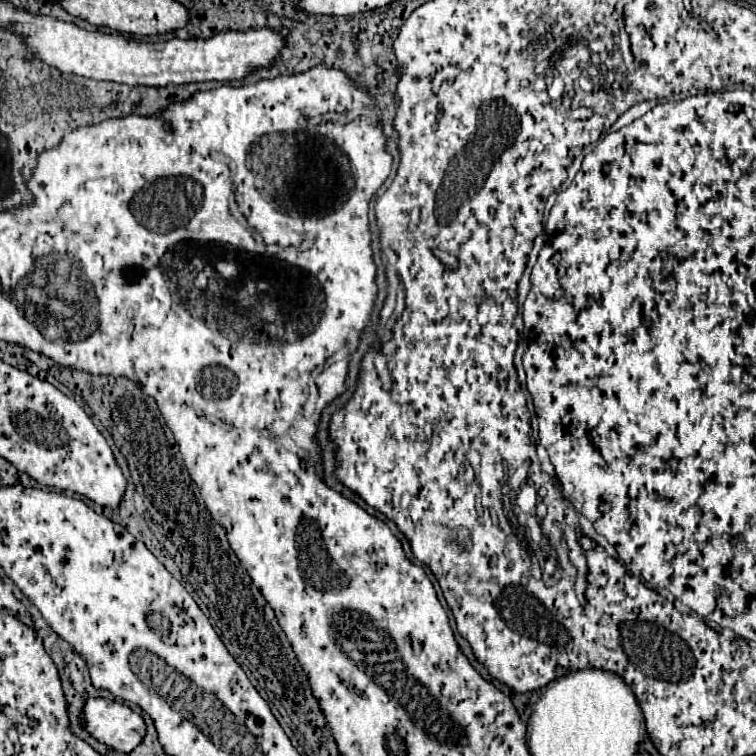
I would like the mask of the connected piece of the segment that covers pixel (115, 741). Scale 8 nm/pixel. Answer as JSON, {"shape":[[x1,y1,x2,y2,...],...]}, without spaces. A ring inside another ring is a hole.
{"shape":[[88,699,82,719,92,737,122,753,132,753,146,737,144,719,128,705,110,699]]}

